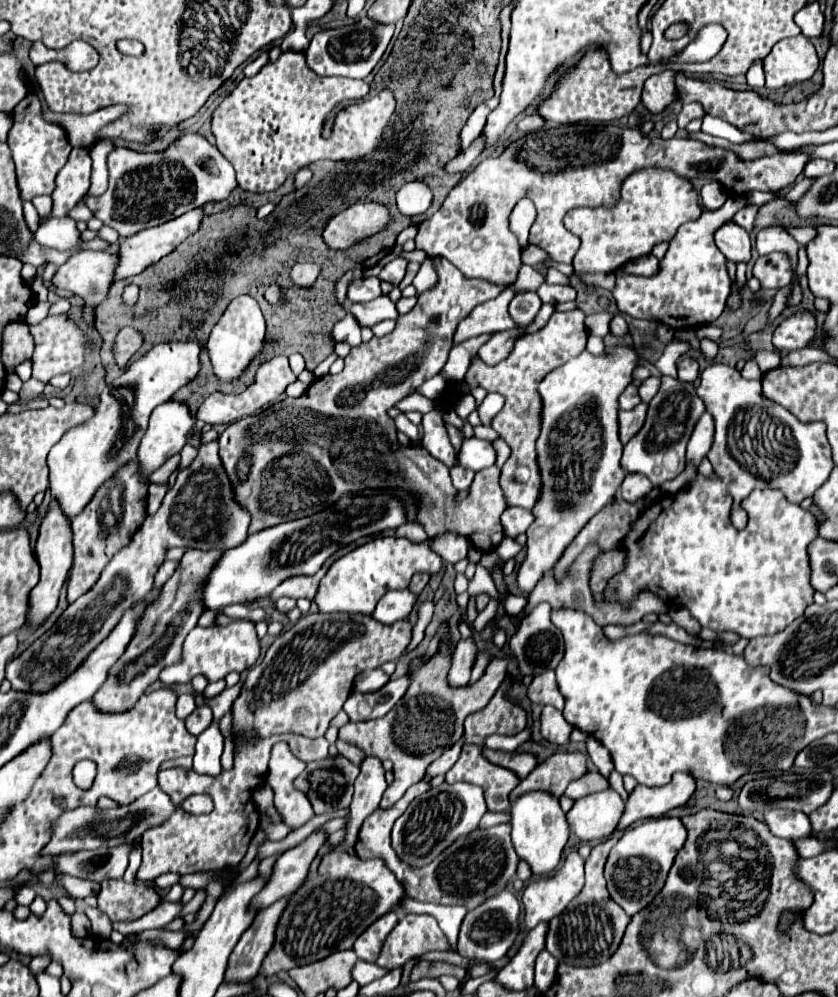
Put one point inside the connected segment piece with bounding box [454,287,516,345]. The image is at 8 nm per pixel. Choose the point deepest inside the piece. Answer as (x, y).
(491, 316)

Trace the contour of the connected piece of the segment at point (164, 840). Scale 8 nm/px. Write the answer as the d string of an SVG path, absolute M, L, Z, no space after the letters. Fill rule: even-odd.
M244 735L236 737L234 741L234 765L230 771L222 771L220 775L198 775L192 769L184 767L174 767L158 773L158 787L168 793L170 801L176 805L176 811L160 825L150 827L148 833L142 835L142 865L136 873L138 881L152 881L152 877L158 877L162 873L200 873L200 871L210 871L210 873L220 873L226 871L224 881L211 882L205 888L207 892L204 903L200 905L196 919L190 927L184 927L188 935L196 935L204 921L208 919L208 913L212 913L222 895L223 889L230 885L239 875L238 865L242 857L248 851L250 839L258 827L258 813L256 807L252 805L252 793L266 781L266 765L270 757L270 749L274 743L286 741L290 745L290 751L304 763L314 761L314 759L324 759L328 755L328 741L324 737L318 739L308 739L302 735L272 735L272 737L256 737L256 735ZM194 793L206 793L214 801L214 809L208 815L192 815L180 807L180 803L194 795Z

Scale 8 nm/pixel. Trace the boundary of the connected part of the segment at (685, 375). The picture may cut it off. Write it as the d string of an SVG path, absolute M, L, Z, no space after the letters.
M684 357L680 363L678 363L678 379L680 381L688 381L688 383L694 383L698 379L700 371L698 371L698 363L694 359L688 359Z

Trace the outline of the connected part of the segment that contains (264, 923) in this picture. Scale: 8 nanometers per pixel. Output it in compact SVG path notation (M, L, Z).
M282 897L256 915L254 923L244 931L230 955L226 981L250 981L256 977L262 959L274 945L274 931L288 901L290 897Z

